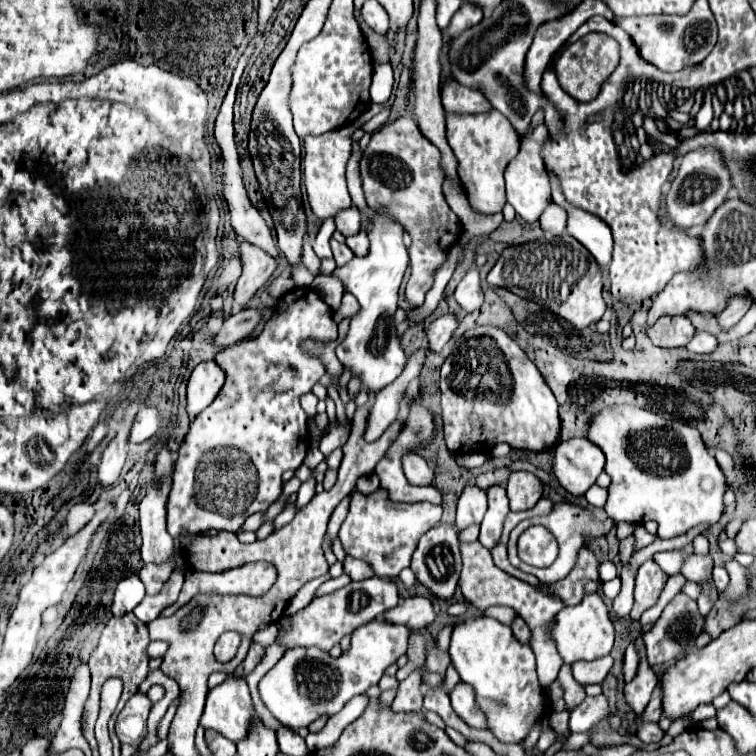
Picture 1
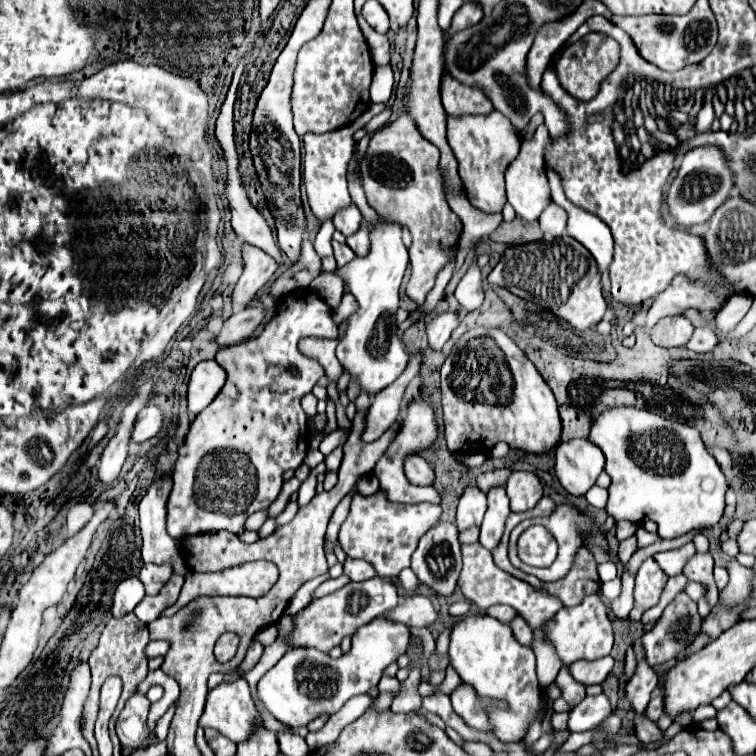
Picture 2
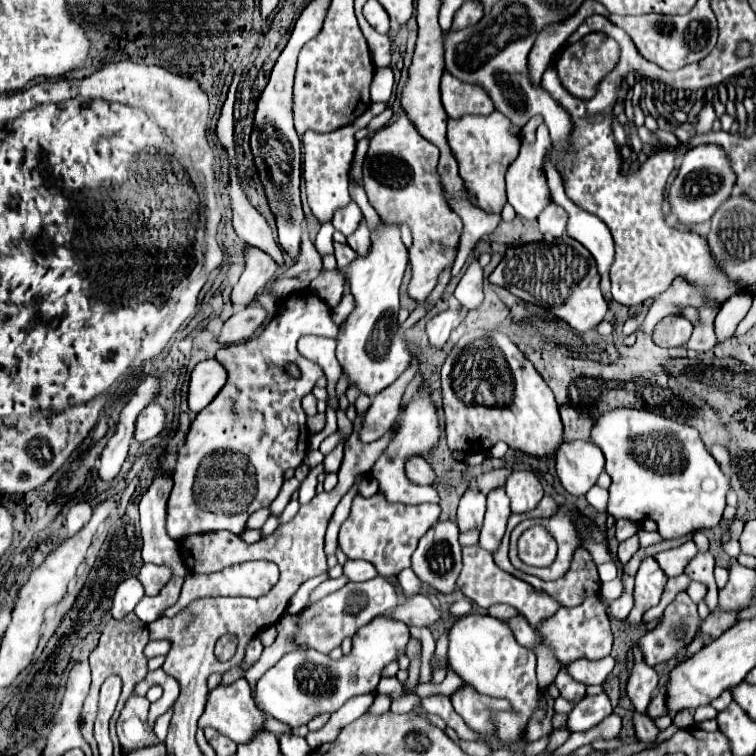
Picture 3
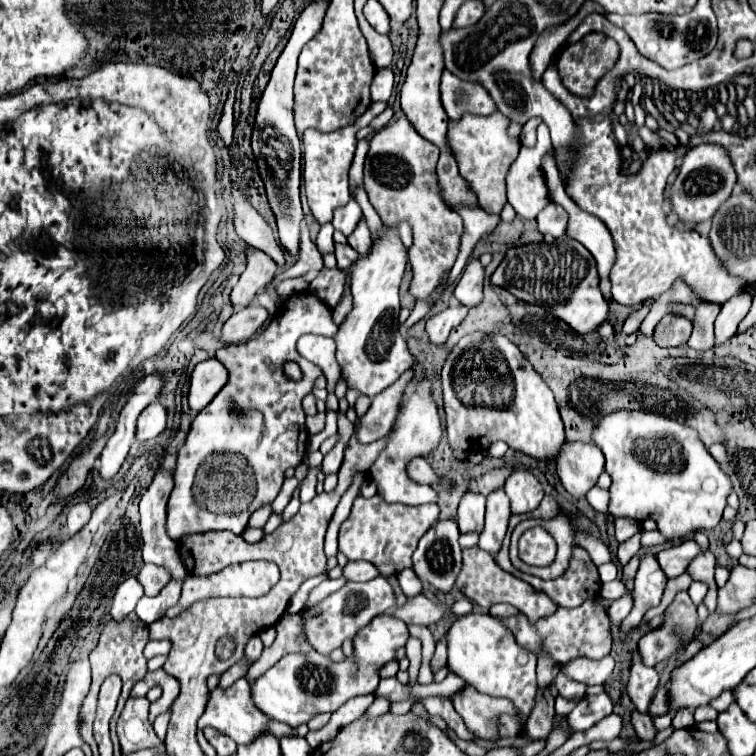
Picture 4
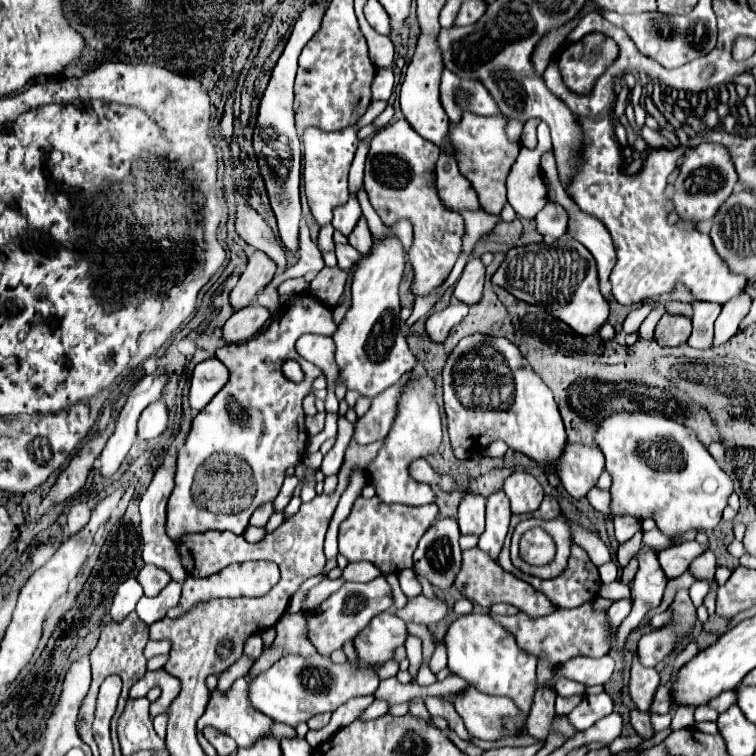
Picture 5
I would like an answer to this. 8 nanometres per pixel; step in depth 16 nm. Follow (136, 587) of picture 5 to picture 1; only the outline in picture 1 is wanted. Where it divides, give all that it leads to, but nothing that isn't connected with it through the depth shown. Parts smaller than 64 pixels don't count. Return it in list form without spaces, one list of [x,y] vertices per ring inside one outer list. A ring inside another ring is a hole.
[[[126,576],[118,582],[116,592],[114,592],[114,602],[112,602],[112,614],[122,616],[126,612],[132,612],[142,598],[146,596],[144,584],[138,576]]]

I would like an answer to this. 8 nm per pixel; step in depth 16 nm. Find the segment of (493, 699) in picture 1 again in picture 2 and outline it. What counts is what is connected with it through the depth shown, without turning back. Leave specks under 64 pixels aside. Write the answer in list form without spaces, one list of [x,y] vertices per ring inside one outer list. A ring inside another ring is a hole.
[[[478,614],[454,624],[448,654],[450,664],[456,668],[460,678],[476,690],[480,700],[488,698],[482,706],[488,712],[494,736],[500,742],[522,742],[534,716],[542,708],[542,688],[536,678],[536,658],[532,648],[518,644],[510,626]],[[490,700],[504,700],[506,708],[496,708]]]

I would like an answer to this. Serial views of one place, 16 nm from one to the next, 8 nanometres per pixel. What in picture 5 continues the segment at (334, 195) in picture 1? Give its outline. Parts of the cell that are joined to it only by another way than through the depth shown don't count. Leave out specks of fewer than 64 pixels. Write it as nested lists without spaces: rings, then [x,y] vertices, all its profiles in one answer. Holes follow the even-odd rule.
[[[372,101],[366,113],[358,120],[353,127],[338,130],[338,132],[324,132],[318,128],[306,128],[302,134],[304,142],[304,186],[308,196],[308,206],[320,226],[332,222],[332,210],[340,204],[348,202],[348,170],[354,160],[354,152],[358,148],[357,131],[370,124],[387,107],[386,101]]]

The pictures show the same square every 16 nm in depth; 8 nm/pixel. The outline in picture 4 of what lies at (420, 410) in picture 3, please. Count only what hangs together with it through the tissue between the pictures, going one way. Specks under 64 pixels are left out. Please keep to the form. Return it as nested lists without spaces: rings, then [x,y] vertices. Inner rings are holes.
[[[422,378],[416,386],[416,392],[402,398],[398,420],[390,430],[390,440],[388,440],[386,448],[382,450],[382,454],[378,456],[378,460],[368,470],[372,480],[376,480],[376,484],[378,484],[378,494],[386,502],[400,502],[400,504],[438,502],[438,494],[432,486],[422,486],[422,484],[408,480],[406,464],[408,464],[408,460],[412,460],[416,456],[426,456],[426,454],[434,452],[440,442],[440,436],[442,436],[442,428],[440,428],[438,406],[432,400],[432,384],[430,384],[430,380]]]

